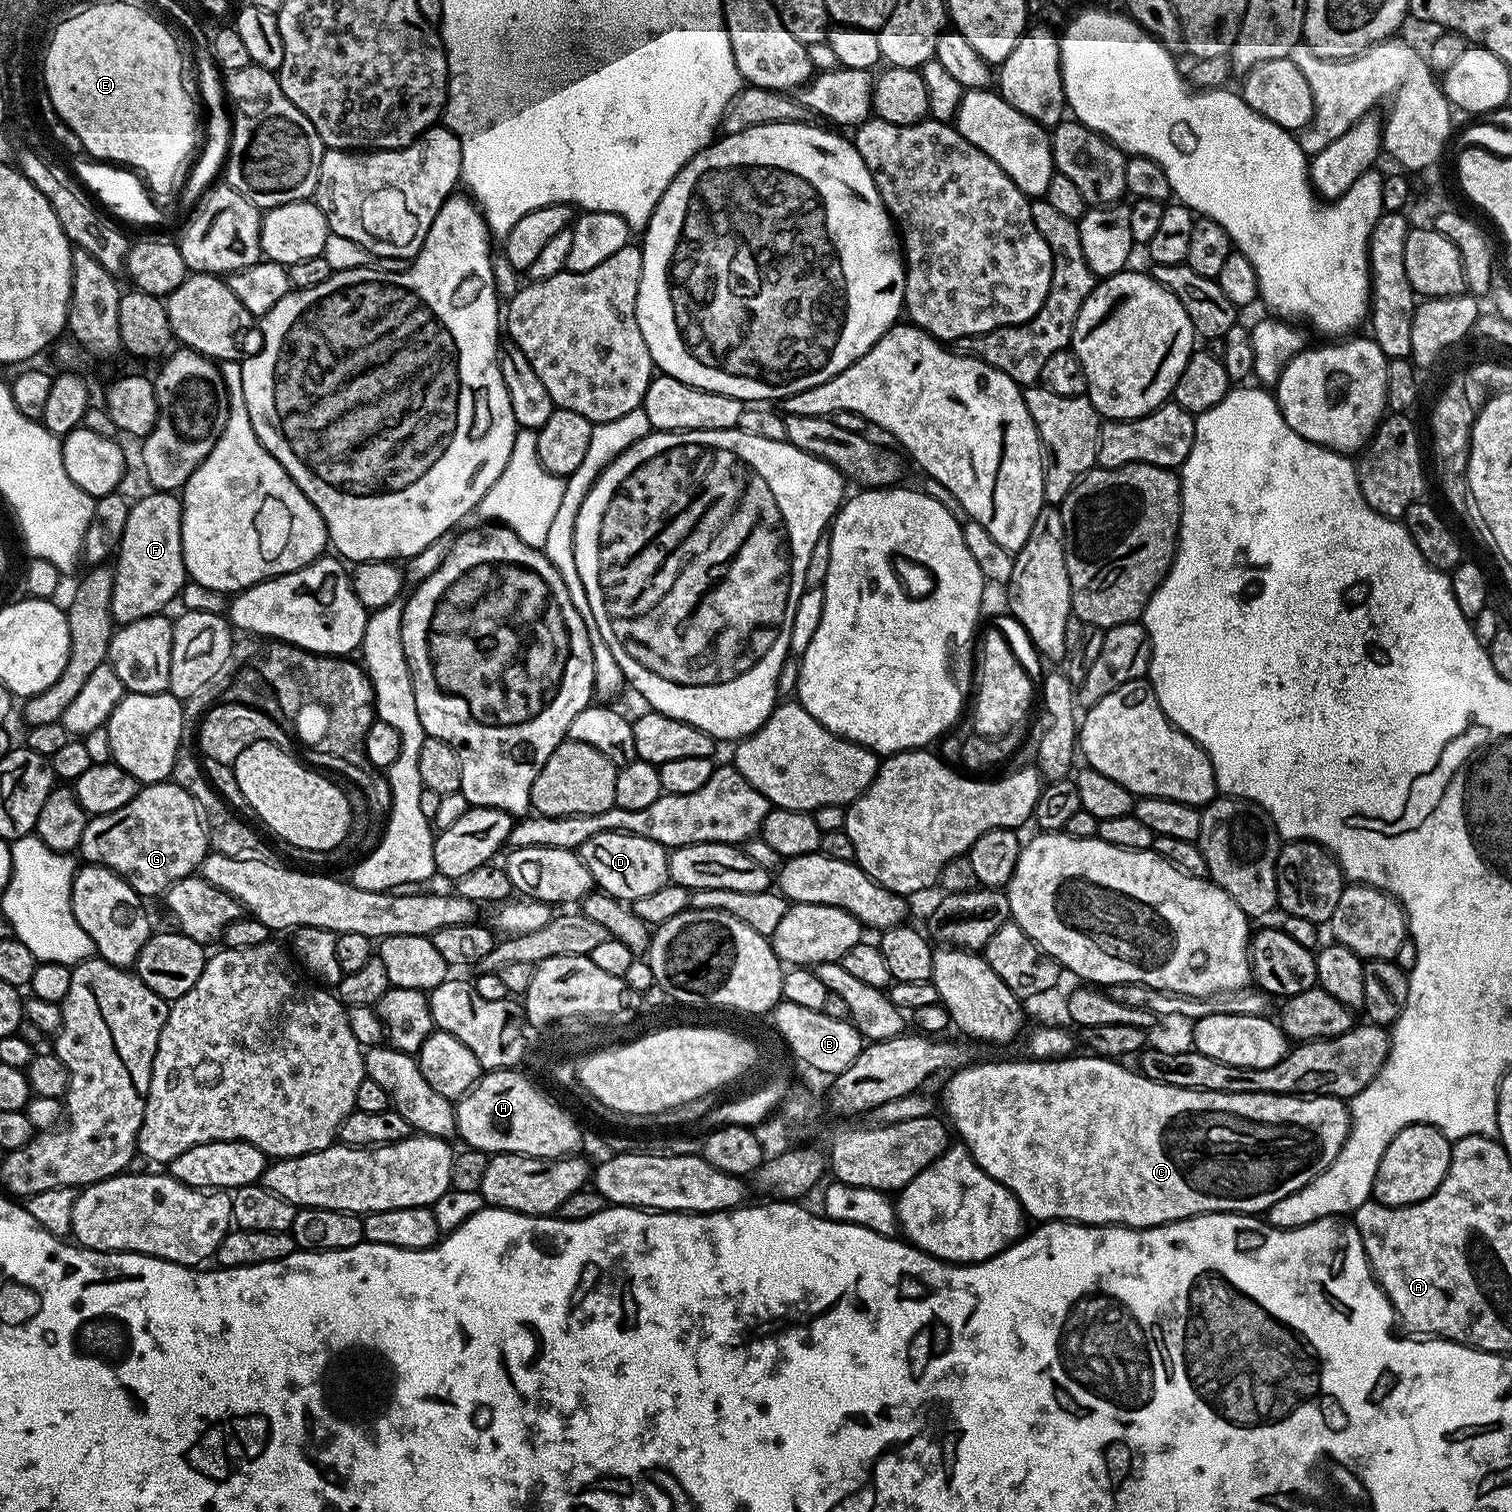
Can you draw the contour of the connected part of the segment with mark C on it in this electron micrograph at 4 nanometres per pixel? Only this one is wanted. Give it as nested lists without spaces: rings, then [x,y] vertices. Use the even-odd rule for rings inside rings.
[[[1099,1054],[1050,1060],[1000,1060],[997,1064],[972,1064],[953,1071],[944,1084],[944,1108],[951,1127],[961,1136],[963,1147],[984,1173],[1006,1186],[1016,1195],[1025,1213],[1036,1222],[1062,1220],[1093,1226],[1123,1226],[1126,1228],[1157,1228],[1175,1220],[1191,1216],[1205,1216],[1208,1212],[1238,1212],[1241,1214],[1267,1213],[1274,1202],[1304,1188],[1318,1174],[1334,1162],[1348,1137],[1348,1104],[1333,1096],[1275,1096],[1274,1094],[1226,1094],[1186,1090],[1160,1080],[1151,1080],[1139,1071],[1124,1068],[1119,1059],[1108,1059]]]

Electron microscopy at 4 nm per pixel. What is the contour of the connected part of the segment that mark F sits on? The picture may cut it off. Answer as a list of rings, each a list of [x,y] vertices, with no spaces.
[[[171,492],[149,493],[129,507],[124,530],[118,536],[120,553],[116,556],[117,572],[112,576],[112,604],[152,604],[151,611],[160,614],[175,596],[177,599],[181,595],[186,584],[180,533],[182,504]]]

